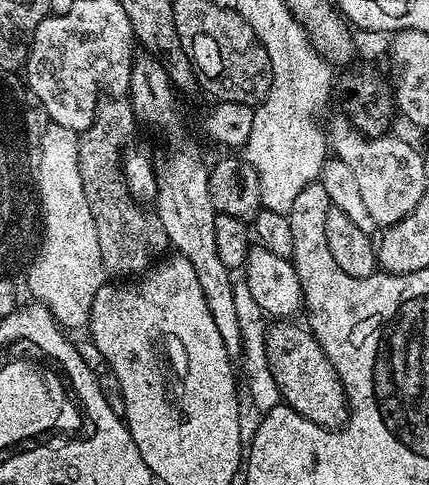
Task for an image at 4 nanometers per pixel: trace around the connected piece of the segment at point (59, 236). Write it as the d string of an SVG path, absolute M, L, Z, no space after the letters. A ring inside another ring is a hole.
M59 125L51 129L46 138L44 152L39 155L38 178L43 188L44 209L47 212L47 246L39 264L26 277L26 285L35 289L33 298L44 305L57 322L65 330L83 330L92 314L94 297L106 283L106 270L102 261L102 247L98 247L98 227L94 223L94 215L90 211L90 203L86 199L86 191L82 183L80 170L80 143L77 134L71 129Z

